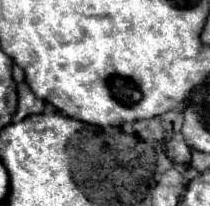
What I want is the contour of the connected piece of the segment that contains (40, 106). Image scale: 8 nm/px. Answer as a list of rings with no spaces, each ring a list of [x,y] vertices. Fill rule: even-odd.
[[[22,82],[22,84],[18,86],[18,94],[20,94],[18,112],[16,112],[18,118],[24,118],[24,116],[30,116],[30,114],[40,114],[40,112],[44,112],[44,102],[38,100],[38,98],[30,92],[28,84]]]

